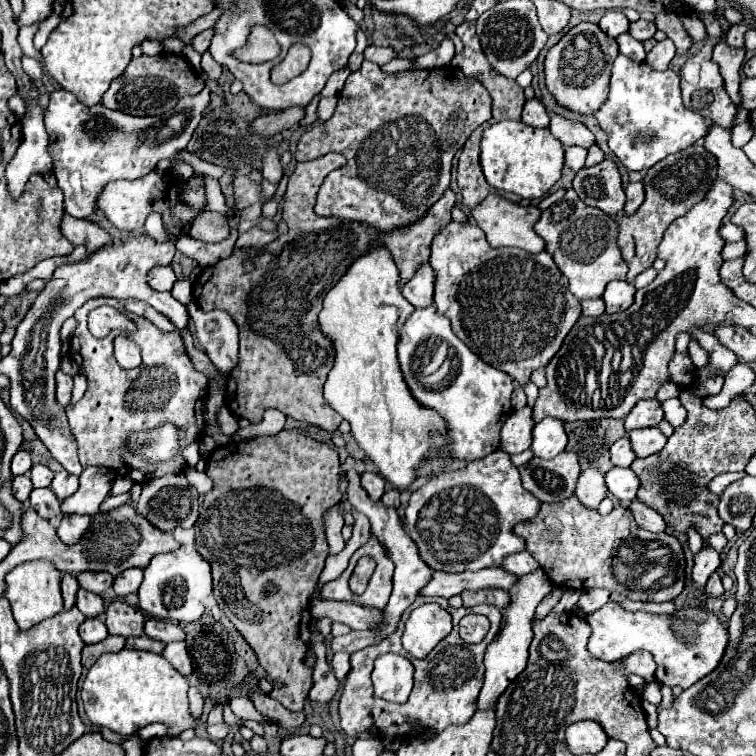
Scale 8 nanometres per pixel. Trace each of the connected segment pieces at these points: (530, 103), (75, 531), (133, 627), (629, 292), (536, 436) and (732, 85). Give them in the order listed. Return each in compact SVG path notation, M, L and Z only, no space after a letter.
M527 100L523 108L523 118L527 126L537 126L537 128L549 128L549 116L545 112L545 106L539 100Z
M63 516L61 524L57 528L57 534L63 540L63 544L71 546L83 538L83 534L87 532L89 526L91 526L89 516Z
M113 602L105 610L105 624L109 628L109 634L119 636L143 636L145 616L139 608L133 608L125 602Z
M625 280L609 282L605 292L603 292L607 314L615 314L615 312L627 310L633 304L633 296L635 296L635 288L631 288L629 282L625 282Z
M547 418L537 422L537 426L533 428L533 444L531 444L533 456L549 460L559 452L563 452L565 446L567 446L567 434L563 430L561 420Z
M725 39L721 40L712 53L713 62L719 64L719 69L723 80L725 80L725 90L729 94L729 98L735 102L737 108L741 108L741 94L739 94L739 86L741 86L741 76L739 70L743 66L743 50L731 48L727 46Z

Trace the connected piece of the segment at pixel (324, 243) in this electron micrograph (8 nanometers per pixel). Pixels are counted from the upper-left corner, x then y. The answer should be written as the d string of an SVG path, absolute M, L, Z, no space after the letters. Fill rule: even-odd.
M339 154L297 162L297 168L287 182L287 192L283 194L283 220L287 222L289 232L265 246L261 256L255 256L257 248L239 248L235 256L205 268L193 284L195 302L203 312L221 308L239 326L239 362L231 370L225 388L225 404L239 418L261 422L267 408L277 408L285 416L335 432L341 416L323 398L323 384L333 364L333 348L331 342L321 336L317 322L325 294L373 240L381 240L391 250L395 264L401 268L401 284L405 284L421 264L429 264L433 238L451 222L451 208L455 204L451 188L431 206L427 218L389 236L361 222L317 216L313 212L317 190L323 178L343 164L345 160ZM243 256L255 260L257 268L253 274L243 272Z

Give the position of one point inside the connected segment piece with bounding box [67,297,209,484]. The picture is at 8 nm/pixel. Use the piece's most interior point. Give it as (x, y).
(165, 387)

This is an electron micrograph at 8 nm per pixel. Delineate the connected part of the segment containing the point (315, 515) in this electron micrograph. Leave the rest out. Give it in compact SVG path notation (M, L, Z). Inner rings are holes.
M281 430L275 436L257 436L257 438L251 438L251 440L237 440L237 442L229 442L223 448L215 448L211 452L211 456L209 456L205 474L213 480L213 488L205 494L203 512L199 514L199 520L195 522L195 544L197 544L197 550L201 552L201 556L203 556L203 560L207 560L211 564L213 596L215 596L219 608L227 614L227 618L233 622L233 626L239 630L239 634L247 640L247 644L257 654L259 666L267 672L267 678L271 678L275 684L279 684L279 686L275 686L271 696L275 700L279 700L289 710L303 710L303 702L305 702L305 698L309 694L309 688L313 684L313 680L311 680L313 670L307 668L301 662L301 658L305 656L305 652L309 648L309 622L311 622L311 616L307 614L307 604L309 604L311 596L317 590L317 582L319 582L319 576L323 572L325 558L329 556L329 544L327 544L325 532L323 532L323 512L329 506L341 502L341 492L339 492L339 456L337 456L335 450L331 450L323 442L317 442L317 440L307 438L303 434Z

